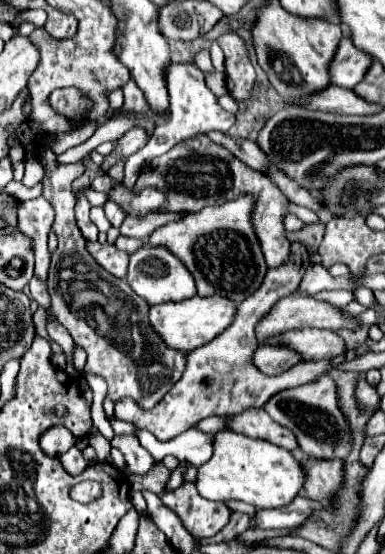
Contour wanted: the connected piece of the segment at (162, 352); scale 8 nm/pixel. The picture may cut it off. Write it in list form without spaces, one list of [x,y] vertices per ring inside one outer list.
[[[39,148],[39,158],[47,164],[41,184],[43,196],[55,208],[53,230],[59,238],[59,246],[51,256],[47,280],[51,296],[47,316],[53,316],[65,326],[75,344],[87,352],[85,372],[101,374],[107,380],[109,398],[113,402],[129,396],[139,406],[155,406],[181,378],[187,352],[173,350],[161,342],[161,336],[157,336],[149,324],[149,304],[129,288],[127,280],[105,272],[85,248],[87,240],[81,236],[73,212],[77,198],[71,192],[71,182],[85,172],[85,166],[81,162],[59,166],[55,164],[55,154],[47,148]]]

